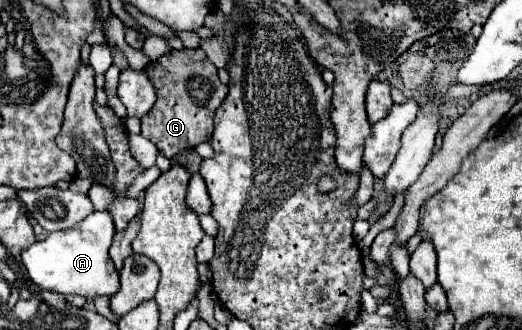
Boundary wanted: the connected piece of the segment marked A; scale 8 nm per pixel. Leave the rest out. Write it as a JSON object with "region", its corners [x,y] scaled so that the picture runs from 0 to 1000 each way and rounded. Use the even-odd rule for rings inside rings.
{"region":[[[178,639],[170,658],[151,670],[151,682],[121,700],[102,700],[86,724],[67,730],[44,755],[40,779],[52,827],[67,864],[102,888],[144,888],[167,906],[186,894],[216,894],[228,876],[228,833],[209,785],[209,748],[220,712],[216,658],[209,639]]]}

